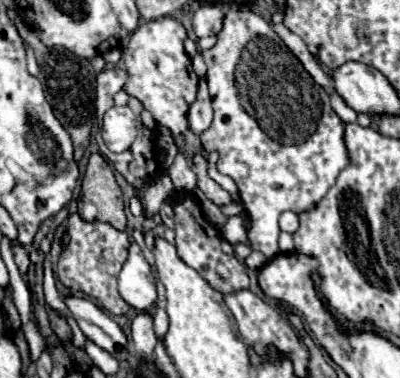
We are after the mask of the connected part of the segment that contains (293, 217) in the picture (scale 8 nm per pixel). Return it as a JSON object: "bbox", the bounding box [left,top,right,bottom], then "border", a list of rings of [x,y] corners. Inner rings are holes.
{"bbox":[280,211,300,235],"border":[[[286,211],[286,213],[280,217],[280,229],[282,229],[282,231],[294,235],[294,233],[298,231],[298,227],[300,227],[300,219],[298,219],[296,213]]]}

